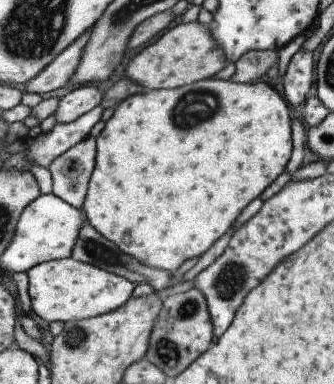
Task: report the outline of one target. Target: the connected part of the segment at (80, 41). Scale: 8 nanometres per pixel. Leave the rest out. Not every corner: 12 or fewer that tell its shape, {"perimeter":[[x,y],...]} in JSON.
{"perimeter":[[89,30],[25,83],[47,94],[68,84]]}

